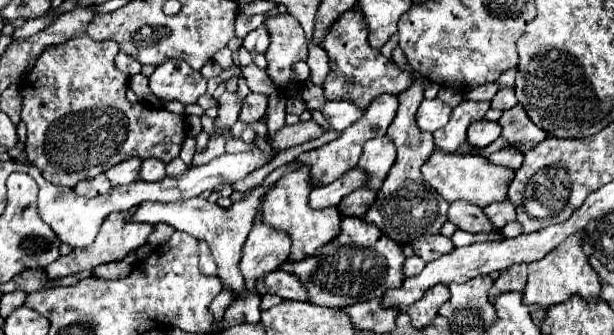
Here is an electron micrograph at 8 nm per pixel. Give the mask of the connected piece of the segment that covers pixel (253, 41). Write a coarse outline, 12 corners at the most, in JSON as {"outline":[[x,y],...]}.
{"outline":[[266,24],[248,32],[244,46],[248,52],[266,52],[270,36]]}

